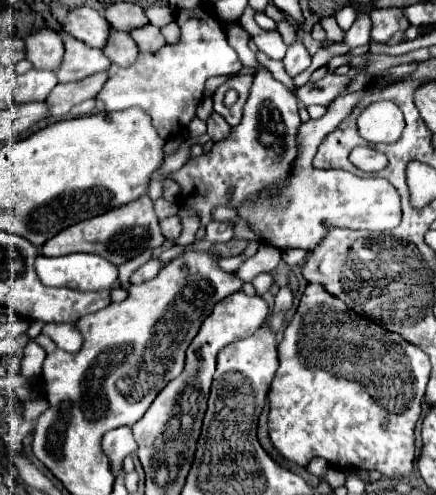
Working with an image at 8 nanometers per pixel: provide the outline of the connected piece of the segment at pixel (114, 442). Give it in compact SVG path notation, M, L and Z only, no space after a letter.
M118 427L118 429L108 431L102 439L102 451L110 461L112 473L118 477L122 471L122 461L128 455L136 453L136 441L132 437L130 427Z

